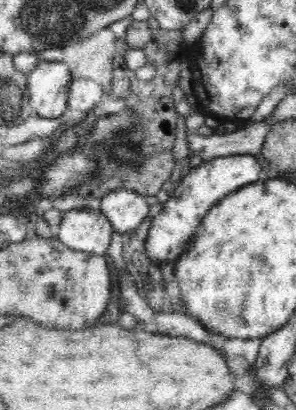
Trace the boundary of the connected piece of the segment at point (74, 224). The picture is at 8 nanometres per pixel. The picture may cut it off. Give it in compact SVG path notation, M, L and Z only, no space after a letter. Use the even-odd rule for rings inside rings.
M82 208L64 213L58 238L71 249L105 255L114 229L101 210Z

